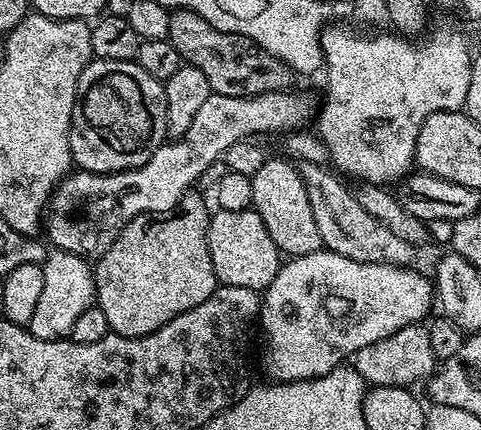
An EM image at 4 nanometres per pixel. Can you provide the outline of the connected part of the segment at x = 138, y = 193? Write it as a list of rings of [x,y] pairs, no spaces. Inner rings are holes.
[[[288,89],[285,91],[270,91],[249,97],[225,97],[212,94],[205,97],[201,109],[193,117],[192,124],[183,135],[164,141],[161,146],[145,161],[145,165],[134,167],[128,171],[114,171],[113,173],[97,173],[96,171],[72,170],[57,184],[51,194],[51,201],[45,212],[45,235],[51,238],[50,246],[60,251],[68,251],[74,255],[84,257],[98,257],[117,241],[120,231],[129,221],[138,215],[154,215],[175,210],[183,196],[192,190],[191,187],[214,163],[222,160],[229,145],[237,145],[237,141],[251,139],[255,134],[263,135],[266,131],[298,131],[306,128],[312,122],[317,111],[317,103],[310,99],[303,91]]]

